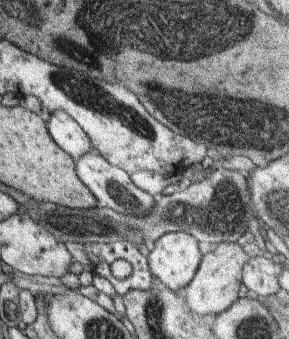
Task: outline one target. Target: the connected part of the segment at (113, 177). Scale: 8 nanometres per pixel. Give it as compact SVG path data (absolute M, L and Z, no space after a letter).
M96 150L80 156L75 161L75 167L78 178L96 197L98 207L112 209L121 216L144 216L144 202L136 200L124 188L124 180L128 180L124 169L112 166Z

